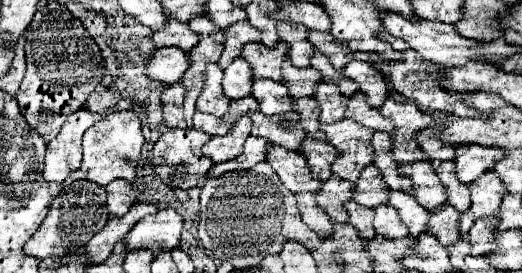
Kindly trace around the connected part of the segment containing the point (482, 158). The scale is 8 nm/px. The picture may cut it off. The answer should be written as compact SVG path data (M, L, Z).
M460 144L456 150L456 176L460 182L468 184L470 180L476 180L482 172L490 170L490 164L502 156L502 148L486 148L480 144Z

